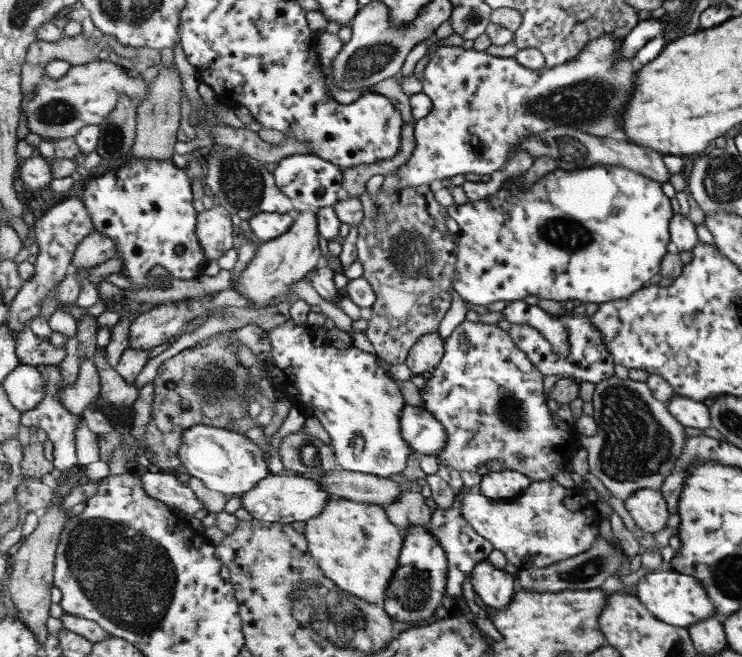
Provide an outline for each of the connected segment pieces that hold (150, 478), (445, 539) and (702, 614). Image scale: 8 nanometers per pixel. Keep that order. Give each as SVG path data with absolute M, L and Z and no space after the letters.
M149 469L146 473L141 474L135 474L140 475L140 481L144 485L144 490L148 493L150 497L153 497L154 499L160 500L161 502L167 503L170 507L176 507L179 509L182 509L183 511L187 513L191 513L193 515L202 515L208 512L208 508L206 508L206 504L202 502L202 500L199 500L197 498L197 494L195 494L195 491L189 486L184 486L181 484L181 480L177 480L177 476L174 475L173 472L160 472L156 469Z
M462 492L455 494L455 499L451 507L448 509L440 509L431 504L431 530L432 533L440 540L443 548L448 553L448 568L449 568L449 586L448 595L445 596L444 606L437 611L437 621L442 619L453 619L461 617L468 613L467 600L463 594L463 584L471 583L471 576L479 563L489 558L489 554L495 548L494 544L483 535L480 535L471 526L471 523L463 516L462 513Z
M666 567L641 576L635 591L636 597L657 620L674 627L687 629L690 624L714 615L713 605L705 595L705 589L691 576L667 570Z

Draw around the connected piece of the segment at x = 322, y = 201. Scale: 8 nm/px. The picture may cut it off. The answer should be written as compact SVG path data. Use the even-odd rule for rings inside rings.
M312 153L289 156L273 165L272 169L272 177L276 186L290 199L323 208L334 206L342 196L345 174L341 171L341 167Z

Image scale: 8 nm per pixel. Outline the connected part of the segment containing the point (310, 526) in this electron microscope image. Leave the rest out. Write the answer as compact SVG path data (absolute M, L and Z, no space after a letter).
M341 498L331 500L315 519L305 523L309 550L337 587L366 602L385 606L393 576L400 568L405 532L387 518L384 505Z

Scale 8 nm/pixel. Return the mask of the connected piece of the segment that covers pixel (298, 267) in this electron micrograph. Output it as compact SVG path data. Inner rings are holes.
M303 210L296 216L289 232L277 239L260 244L252 263L237 279L231 279L231 282L240 284L235 290L252 302L251 307L263 308L276 304L283 293L290 291L292 284L309 276L318 267L322 257L318 227L318 214L311 210Z

